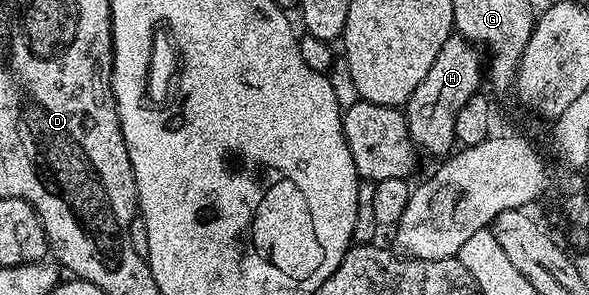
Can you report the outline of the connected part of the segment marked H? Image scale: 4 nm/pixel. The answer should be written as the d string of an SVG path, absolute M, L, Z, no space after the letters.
M462 36L448 37L446 43L442 43L442 51L438 51L438 59L430 63L430 71L426 71L426 79L422 79L418 87L414 87L410 99L402 109L410 139L421 154L448 155L453 152L457 144L454 119L458 117L458 111L468 100L481 92L480 81L482 85L481 50Z

